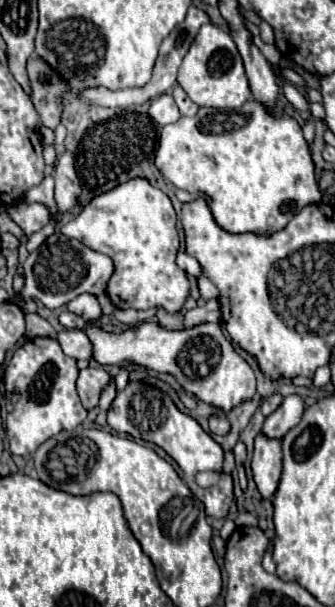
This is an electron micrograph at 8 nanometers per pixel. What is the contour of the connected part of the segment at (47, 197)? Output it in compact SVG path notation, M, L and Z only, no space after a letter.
M45 177L45 179L43 179L39 185L31 187L31 191L27 191L27 195L25 195L25 201L39 201L39 203L47 205L47 207L49 207L49 211L51 211L51 215L55 217L55 211L57 211L57 207L55 207L53 187L55 187L55 183L53 183L53 177Z

